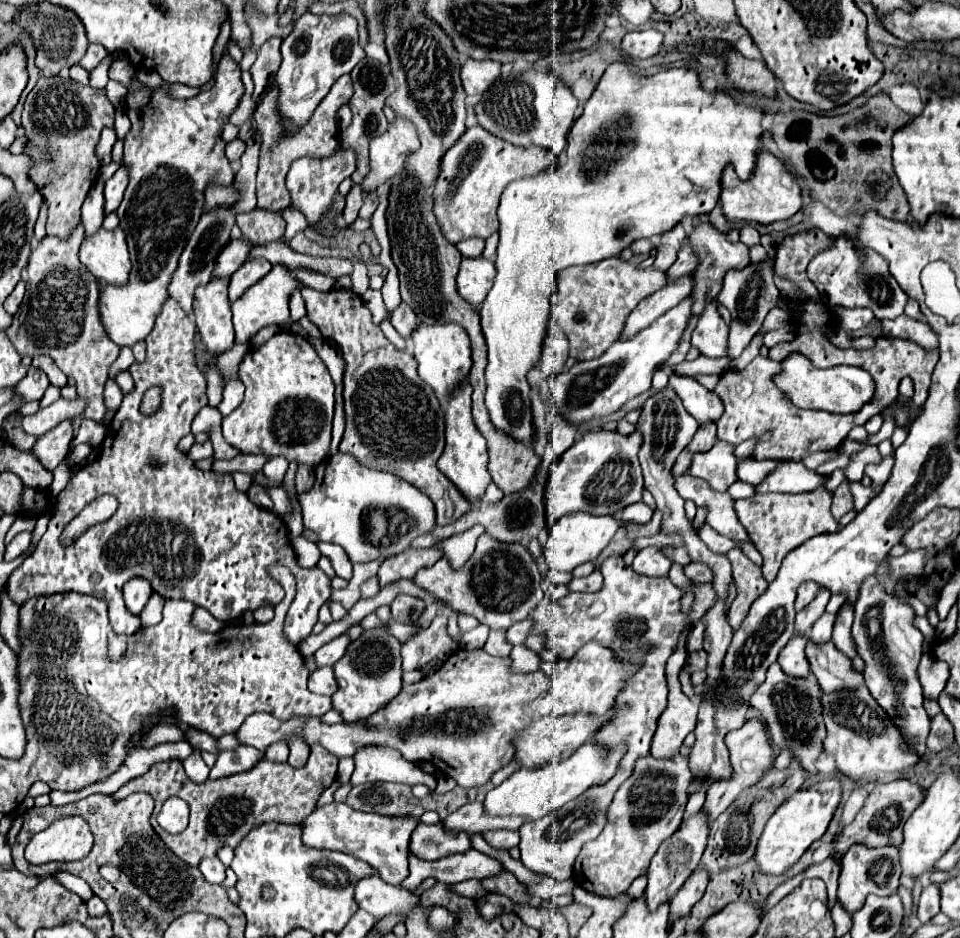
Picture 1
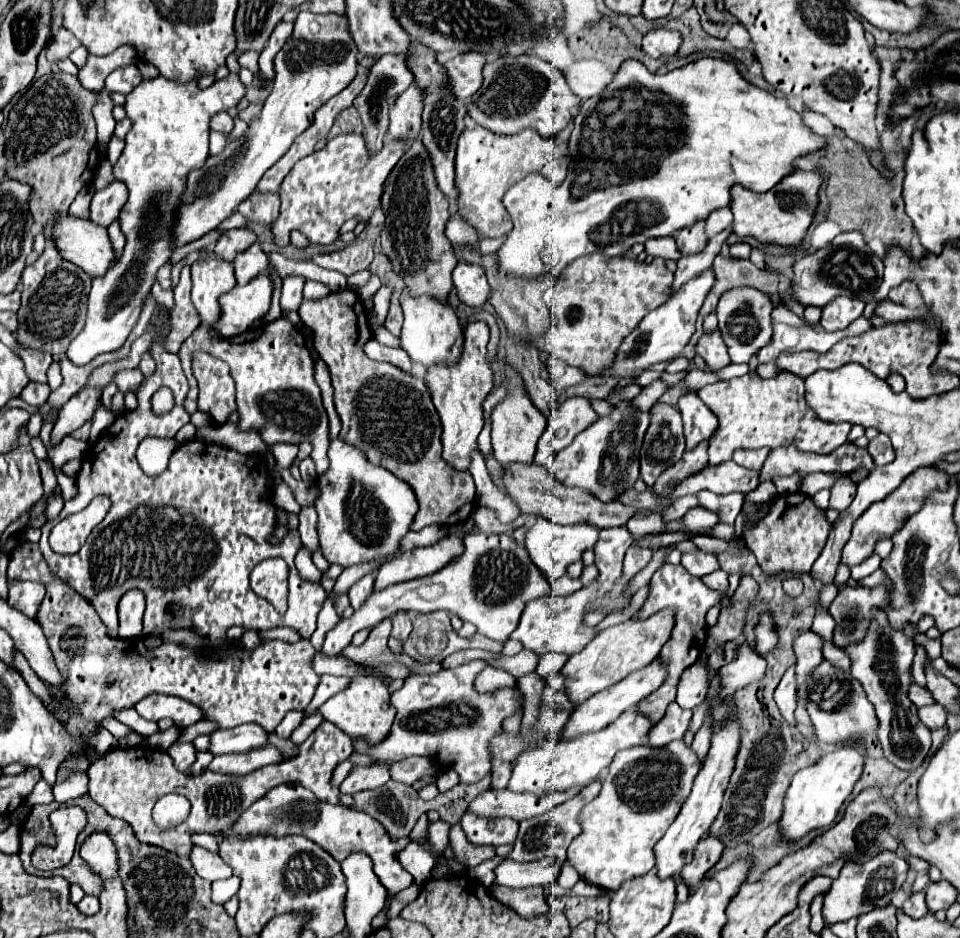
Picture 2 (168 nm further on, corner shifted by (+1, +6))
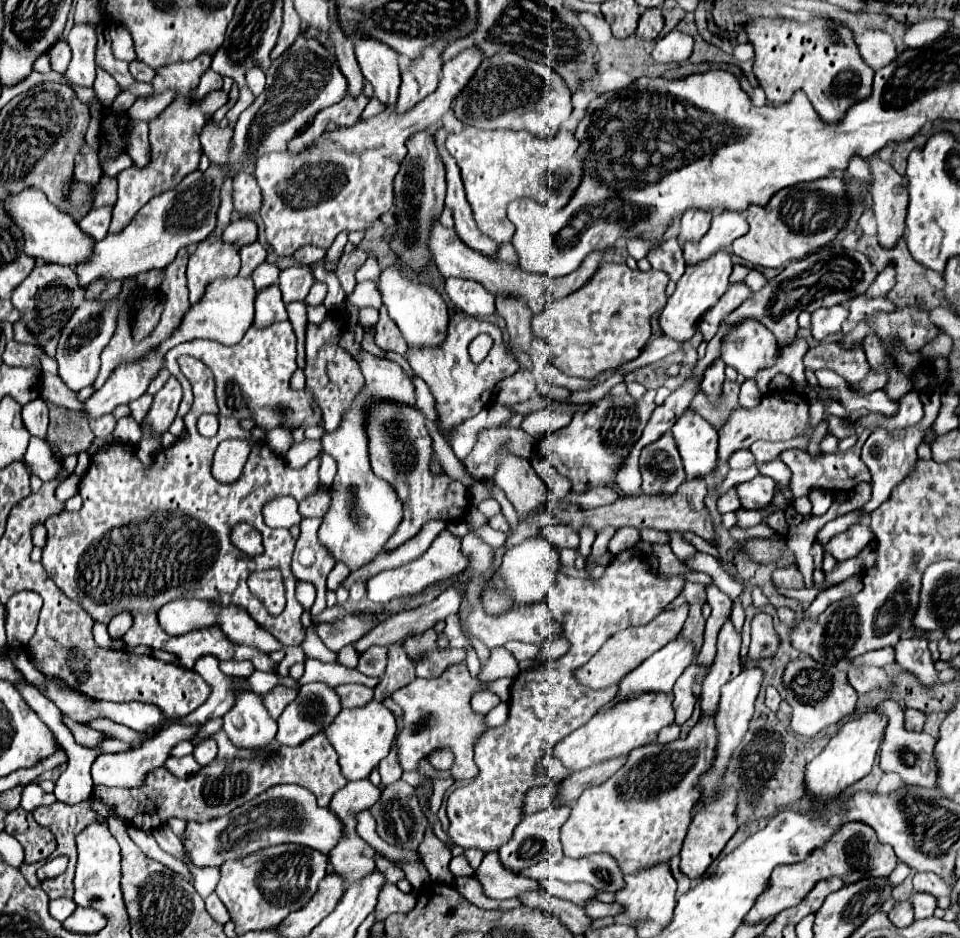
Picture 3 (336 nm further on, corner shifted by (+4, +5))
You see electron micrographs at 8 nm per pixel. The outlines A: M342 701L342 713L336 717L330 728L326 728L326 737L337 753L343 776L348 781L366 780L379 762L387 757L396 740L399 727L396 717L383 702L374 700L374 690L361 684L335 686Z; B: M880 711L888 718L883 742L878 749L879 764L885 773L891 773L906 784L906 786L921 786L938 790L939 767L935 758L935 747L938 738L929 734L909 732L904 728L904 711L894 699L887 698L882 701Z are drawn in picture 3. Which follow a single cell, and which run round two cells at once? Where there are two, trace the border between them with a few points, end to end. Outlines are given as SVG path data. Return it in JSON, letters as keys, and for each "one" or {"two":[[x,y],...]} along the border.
{"A":{"two":[[374,700],[361,707],[342,708]]},"B":"one"}

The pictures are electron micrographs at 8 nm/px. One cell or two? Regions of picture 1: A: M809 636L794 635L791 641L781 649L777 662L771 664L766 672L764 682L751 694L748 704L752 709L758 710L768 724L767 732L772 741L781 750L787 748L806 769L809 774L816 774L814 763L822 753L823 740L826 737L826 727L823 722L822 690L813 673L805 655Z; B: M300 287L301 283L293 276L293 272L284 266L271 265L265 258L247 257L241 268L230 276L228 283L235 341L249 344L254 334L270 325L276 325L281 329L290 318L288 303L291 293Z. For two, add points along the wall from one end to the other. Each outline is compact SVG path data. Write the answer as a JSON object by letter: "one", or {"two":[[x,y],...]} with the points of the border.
{"A":{"two":[[777,661],[778,665],[791,676],[805,677],[810,674]]},"B":{"two":[[273,265],[252,285],[231,303]]}}

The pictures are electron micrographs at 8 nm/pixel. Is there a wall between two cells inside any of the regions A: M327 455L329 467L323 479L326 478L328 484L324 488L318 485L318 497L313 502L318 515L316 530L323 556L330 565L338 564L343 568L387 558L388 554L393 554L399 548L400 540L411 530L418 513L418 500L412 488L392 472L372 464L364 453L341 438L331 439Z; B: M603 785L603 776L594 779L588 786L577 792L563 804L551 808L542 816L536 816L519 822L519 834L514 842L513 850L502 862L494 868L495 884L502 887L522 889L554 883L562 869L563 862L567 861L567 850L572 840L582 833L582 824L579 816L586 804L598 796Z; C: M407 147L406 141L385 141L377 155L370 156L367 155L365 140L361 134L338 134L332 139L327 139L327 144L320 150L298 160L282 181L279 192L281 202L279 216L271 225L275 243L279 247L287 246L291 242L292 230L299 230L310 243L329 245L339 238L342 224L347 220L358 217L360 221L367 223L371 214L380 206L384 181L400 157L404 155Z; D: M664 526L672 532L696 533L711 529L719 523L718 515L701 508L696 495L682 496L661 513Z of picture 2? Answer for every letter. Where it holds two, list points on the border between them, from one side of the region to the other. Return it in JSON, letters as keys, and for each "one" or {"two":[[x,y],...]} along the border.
{"A":"one","B":{"two":[[507,857],[523,862],[551,856],[562,863]]},"C":"one","D":{"two":[[699,505],[691,507],[679,520],[679,523],[685,530]]}}

